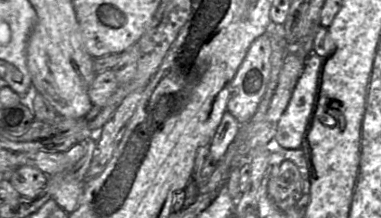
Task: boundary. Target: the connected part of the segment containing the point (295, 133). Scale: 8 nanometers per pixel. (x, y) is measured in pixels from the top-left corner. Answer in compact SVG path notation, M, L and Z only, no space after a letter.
M311 53L290 101L278 123L273 144L277 149L304 150L305 133L315 104L322 56Z

